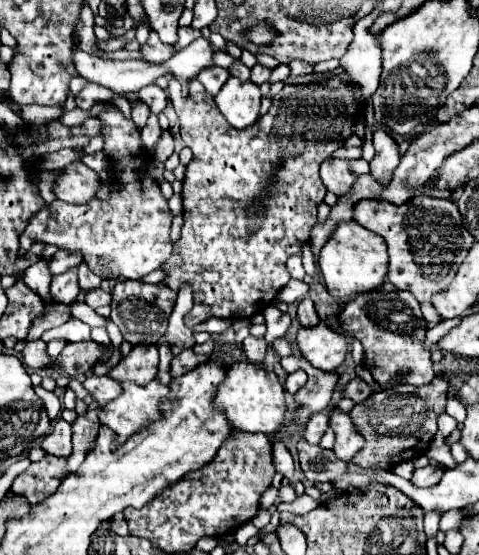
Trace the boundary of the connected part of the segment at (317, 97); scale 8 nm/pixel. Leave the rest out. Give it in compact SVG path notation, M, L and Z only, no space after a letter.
M344 74L316 84L284 84L284 88L272 98L270 110L256 122L262 126L262 132L254 136L254 126L242 130L230 126L212 96L206 92L198 98L186 96L177 79L170 80L167 91L180 118L180 136L194 156L186 166L188 176L184 176L182 188L182 238L174 244L174 252L162 268L168 274L164 284L170 288L178 290L184 282L194 288L194 308L186 316L188 326L208 318L250 318L264 312L288 284L290 272L286 270L286 260L302 250L302 242L310 236L310 230L316 224L316 208L326 196L326 186L318 176L318 168L334 154L334 150L344 148L344 140L352 136L348 126L354 126L364 110L356 92L350 90Z

